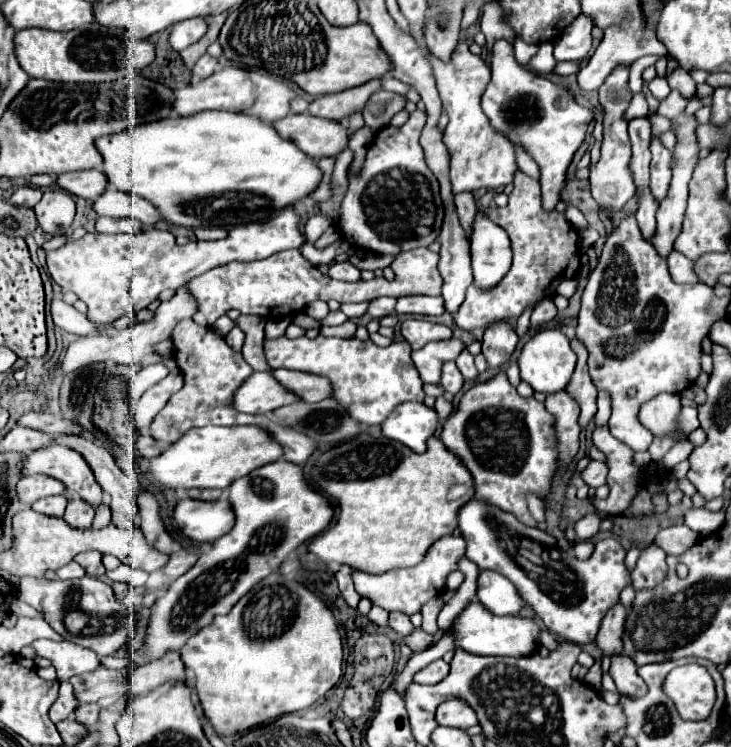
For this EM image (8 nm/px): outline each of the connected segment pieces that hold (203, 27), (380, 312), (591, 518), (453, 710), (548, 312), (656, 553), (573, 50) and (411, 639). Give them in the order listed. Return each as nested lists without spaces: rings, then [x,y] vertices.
[[[190,18],[184,20],[180,24],[176,24],[170,32],[170,44],[174,50],[184,50],[188,46],[192,46],[194,42],[198,42],[208,30],[208,24],[204,18]]]
[[[376,298],[370,302],[368,314],[372,318],[382,318],[382,316],[394,314],[394,306],[396,306],[396,298]]]
[[[600,512],[586,514],[582,520],[576,522],[576,536],[580,540],[590,540],[592,536],[598,534],[598,528],[600,528],[600,524],[602,524],[604,518],[606,518],[606,514],[600,514]]]
[[[448,700],[448,702],[442,702],[438,706],[436,720],[438,720],[438,724],[452,726],[452,728],[464,728],[464,730],[478,724],[476,712],[464,700]]]
[[[544,298],[536,304],[534,312],[532,312],[532,326],[540,326],[548,320],[552,320],[556,316],[556,306],[554,306],[554,300],[552,298]]]
[[[650,544],[638,558],[636,568],[632,570],[632,586],[634,590],[656,588],[660,582],[664,582],[666,574],[666,552],[660,550],[656,544]]]
[[[580,14],[568,30],[554,44],[554,58],[558,62],[576,62],[590,54],[592,48],[592,22],[584,14]]]
[[[418,628],[404,642],[412,648],[412,652],[422,652],[422,650],[426,650],[432,644],[432,636],[426,634],[422,628]]]

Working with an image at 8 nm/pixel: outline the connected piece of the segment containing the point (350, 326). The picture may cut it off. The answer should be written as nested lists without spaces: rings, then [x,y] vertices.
[[[346,320],[340,326],[322,326],[320,334],[324,336],[338,336],[338,338],[352,338],[356,332],[356,324],[352,320]]]

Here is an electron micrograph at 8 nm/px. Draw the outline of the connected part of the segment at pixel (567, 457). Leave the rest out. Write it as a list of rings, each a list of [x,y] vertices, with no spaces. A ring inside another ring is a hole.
[[[560,390],[556,394],[546,396],[546,408],[550,414],[556,416],[556,436],[558,436],[558,466],[564,468],[570,464],[572,456],[578,452],[578,434],[580,434],[580,424],[578,424],[578,414],[580,408],[576,400],[566,392]]]

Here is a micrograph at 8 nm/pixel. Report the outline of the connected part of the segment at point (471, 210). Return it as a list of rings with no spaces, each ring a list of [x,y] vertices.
[[[458,192],[458,194],[454,196],[454,200],[456,200],[458,214],[460,214],[460,222],[464,222],[466,234],[470,234],[472,218],[476,216],[476,202],[474,202],[474,196],[472,196],[472,192]]]

